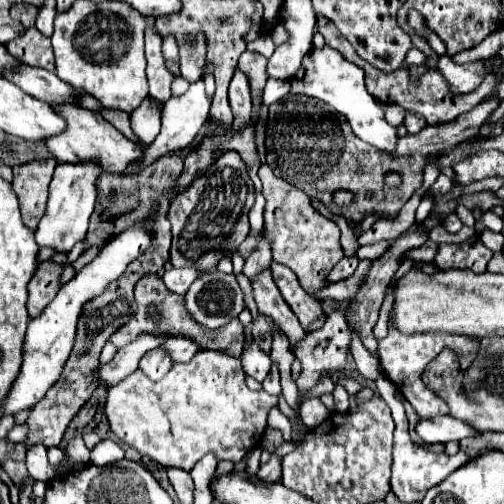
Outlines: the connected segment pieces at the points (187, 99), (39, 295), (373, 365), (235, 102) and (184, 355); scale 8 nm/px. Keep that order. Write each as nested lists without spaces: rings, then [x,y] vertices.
[[[199,81],[192,83],[185,95],[181,95],[181,97],[171,97],[171,99],[163,105],[163,113],[161,113],[163,127],[161,127],[159,137],[157,137],[151,145],[147,145],[147,147],[143,149],[143,159],[141,159],[141,161],[135,161],[135,163],[129,163],[129,167],[127,167],[125,171],[129,171],[129,175],[131,175],[131,173],[139,173],[143,167],[151,165],[151,163],[157,161],[159,157],[163,157],[163,155],[167,155],[167,153],[171,153],[171,151],[175,151],[175,149],[189,147],[189,145],[195,141],[199,129],[207,123],[207,119],[209,119],[209,107],[211,107],[211,101],[209,101],[207,95],[205,95],[205,85],[199,83]]]
[[[45,261],[43,265],[39,265],[35,277],[29,283],[29,317],[31,319],[41,315],[41,311],[57,295],[59,287],[61,287],[61,273],[63,273],[61,263]]]
[[[351,331],[353,335],[353,341],[351,341],[351,355],[355,359],[355,365],[357,365],[357,371],[365,377],[365,379],[377,379],[377,375],[381,375],[381,367],[379,367],[379,361],[361,345],[361,339],[355,331]]]
[[[235,71],[231,85],[229,85],[229,103],[233,109],[233,123],[241,123],[245,115],[251,111],[251,87],[249,87],[249,77],[243,71]]]
[[[167,337],[161,343],[161,349],[165,349],[175,363],[181,363],[181,361],[189,361],[195,355],[197,345],[187,337]]]

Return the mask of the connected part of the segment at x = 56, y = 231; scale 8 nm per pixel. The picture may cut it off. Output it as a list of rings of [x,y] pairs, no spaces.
[[[87,159],[81,163],[57,163],[53,181],[49,185],[49,201],[43,219],[37,225],[35,239],[41,247],[55,247],[57,251],[71,251],[77,241],[87,237],[89,217],[97,199],[97,181],[101,177],[101,165],[95,159]]]

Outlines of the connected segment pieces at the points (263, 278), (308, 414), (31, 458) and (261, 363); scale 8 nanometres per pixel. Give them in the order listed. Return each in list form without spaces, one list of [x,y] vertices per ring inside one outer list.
[[[271,269],[261,271],[255,279],[253,279],[253,293],[255,293],[255,301],[259,307],[261,315],[271,317],[279,329],[289,337],[291,343],[299,343],[305,339],[305,331],[299,325],[297,317],[293,315],[293,311],[289,309],[289,305],[283,301],[273,277],[271,277]]]
[[[309,397],[301,403],[299,415],[301,415],[301,421],[321,421],[323,423],[323,419],[331,415],[331,411],[317,397]]]
[[[31,445],[27,449],[27,469],[37,481],[49,483],[55,477],[55,469],[47,461],[47,449],[43,445]]]
[[[257,343],[245,347],[245,351],[243,351],[243,355],[241,355],[241,363],[243,363],[243,371],[245,371],[247,375],[251,375],[253,379],[257,379],[259,383],[267,377],[269,369],[271,369],[271,357],[265,355],[265,353],[257,347]]]

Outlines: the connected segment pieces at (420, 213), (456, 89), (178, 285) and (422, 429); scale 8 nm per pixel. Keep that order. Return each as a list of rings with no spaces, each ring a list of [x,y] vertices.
[[[427,193],[425,197],[422,199],[416,210],[416,221],[419,223],[423,223],[424,220],[429,216],[432,208],[433,208],[433,199],[431,193]]]
[[[449,55],[439,57],[437,69],[449,81],[451,93],[469,93],[469,91],[473,91],[487,73],[485,67],[479,61],[467,63],[467,65],[455,65]]]
[[[197,267],[169,269],[169,271],[165,271],[165,275],[163,275],[163,281],[165,281],[165,285],[167,285],[171,291],[185,295],[187,287],[189,287],[189,285],[191,285],[195,279],[199,279],[201,275],[203,275],[203,273],[201,273]]]
[[[441,415],[433,419],[419,419],[419,423],[415,425],[415,433],[425,443],[447,443],[447,441],[461,441],[469,435],[475,435],[477,431],[459,419]]]

